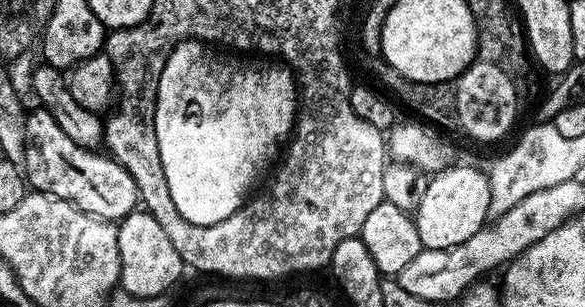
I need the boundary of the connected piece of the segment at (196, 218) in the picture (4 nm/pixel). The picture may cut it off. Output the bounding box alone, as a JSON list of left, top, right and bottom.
[153,40,299,225]

